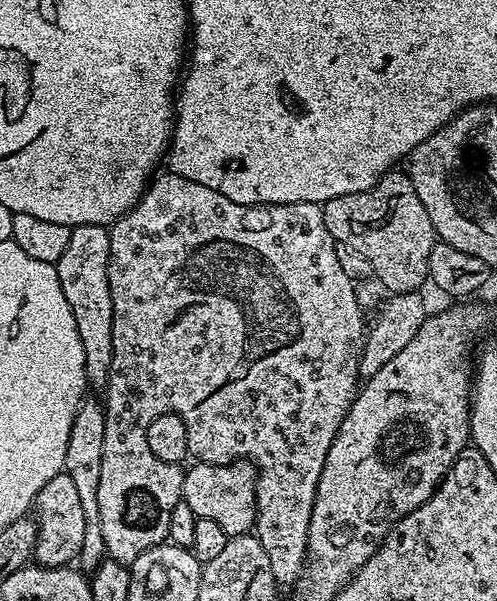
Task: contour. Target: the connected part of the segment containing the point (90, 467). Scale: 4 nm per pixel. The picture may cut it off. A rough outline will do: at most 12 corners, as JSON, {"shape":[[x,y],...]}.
{"shape":[[84,399],[69,430],[63,471],[85,509],[77,564],[94,574],[107,556],[97,486],[105,408]]}

